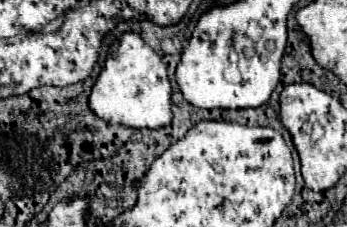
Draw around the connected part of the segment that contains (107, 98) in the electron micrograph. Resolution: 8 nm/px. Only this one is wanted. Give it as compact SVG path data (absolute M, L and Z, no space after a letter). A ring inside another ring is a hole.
M128 31L120 37L116 53L104 61L104 67L88 97L88 105L100 119L108 123L120 123L134 129L160 129L172 121L170 93L166 65L138 33Z

